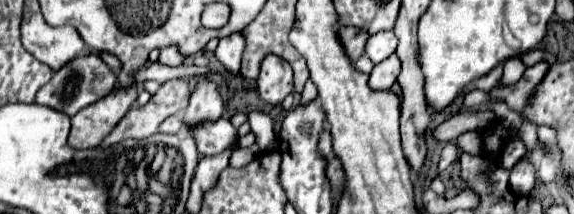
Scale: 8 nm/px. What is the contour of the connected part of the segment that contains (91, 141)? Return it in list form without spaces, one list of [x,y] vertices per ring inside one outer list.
[[[115,87],[109,95],[105,95],[105,99],[81,109],[75,117],[71,117],[69,145],[73,149],[91,149],[101,145],[135,101],[137,87]]]

